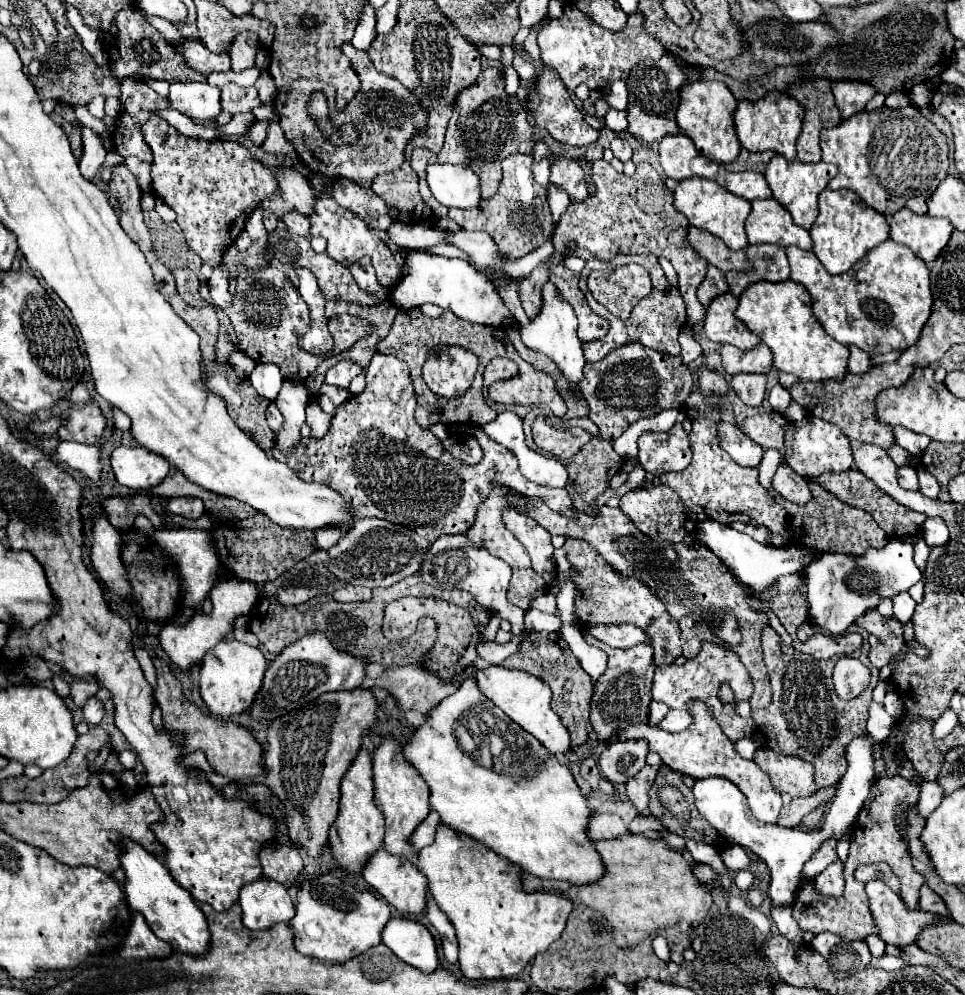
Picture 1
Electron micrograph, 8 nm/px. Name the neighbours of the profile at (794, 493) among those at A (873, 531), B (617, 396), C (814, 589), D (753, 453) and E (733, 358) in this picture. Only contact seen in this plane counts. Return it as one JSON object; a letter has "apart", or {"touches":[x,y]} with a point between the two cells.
{"A":{"touches":[794,501]},"B":"apart","C":"apart","D":"apart","E":"apart"}

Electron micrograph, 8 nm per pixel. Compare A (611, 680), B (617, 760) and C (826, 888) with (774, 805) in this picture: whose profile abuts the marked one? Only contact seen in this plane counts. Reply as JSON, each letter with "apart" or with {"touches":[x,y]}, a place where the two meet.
{"A":{"touches":[635,724]},"B":{"touches":[640,738]},"C":"apart"}

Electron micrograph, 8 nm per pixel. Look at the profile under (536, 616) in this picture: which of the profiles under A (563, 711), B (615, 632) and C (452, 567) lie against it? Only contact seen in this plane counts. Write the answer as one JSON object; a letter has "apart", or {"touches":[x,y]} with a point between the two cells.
{"A":{"touches":[543,631]},"B":"apart","C":{"touches":[523,621]}}

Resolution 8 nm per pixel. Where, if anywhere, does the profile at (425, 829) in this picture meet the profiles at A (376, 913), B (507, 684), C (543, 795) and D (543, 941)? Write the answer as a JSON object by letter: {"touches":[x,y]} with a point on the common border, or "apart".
{"A":"apart","B":"apart","C":{"touches":[437,813]},"D":{"touches":[433,839]}}

